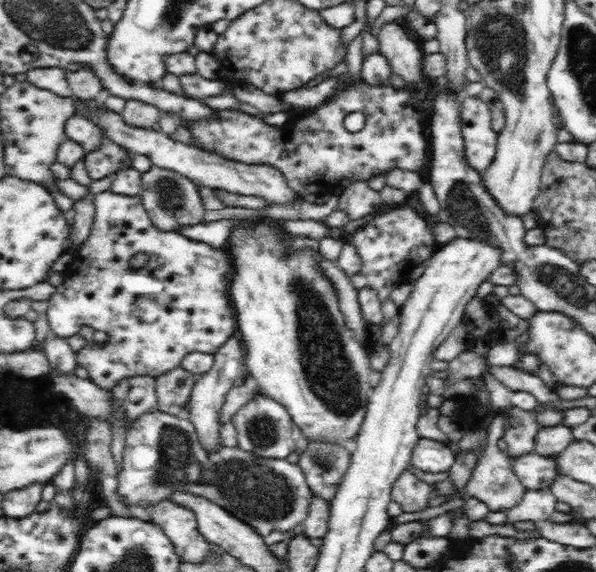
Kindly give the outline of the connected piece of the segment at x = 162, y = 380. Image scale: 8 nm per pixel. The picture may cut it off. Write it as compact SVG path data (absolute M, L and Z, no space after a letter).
M179 367L155 377L158 410L171 416L183 416L189 395L199 375Z

